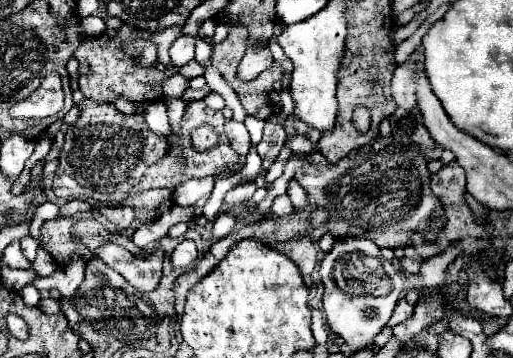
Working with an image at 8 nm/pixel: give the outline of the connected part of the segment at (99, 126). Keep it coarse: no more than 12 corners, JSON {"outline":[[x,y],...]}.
{"outline":[[85,98],[57,174],[129,192],[169,144]]}

